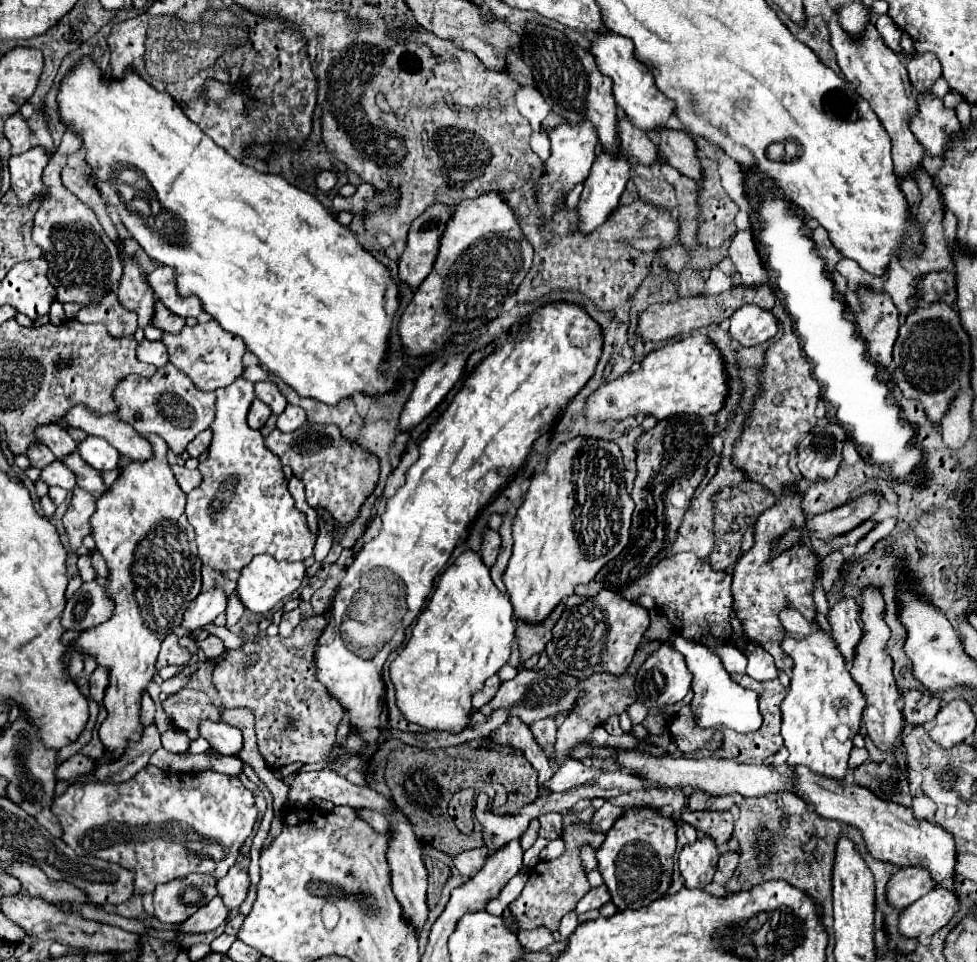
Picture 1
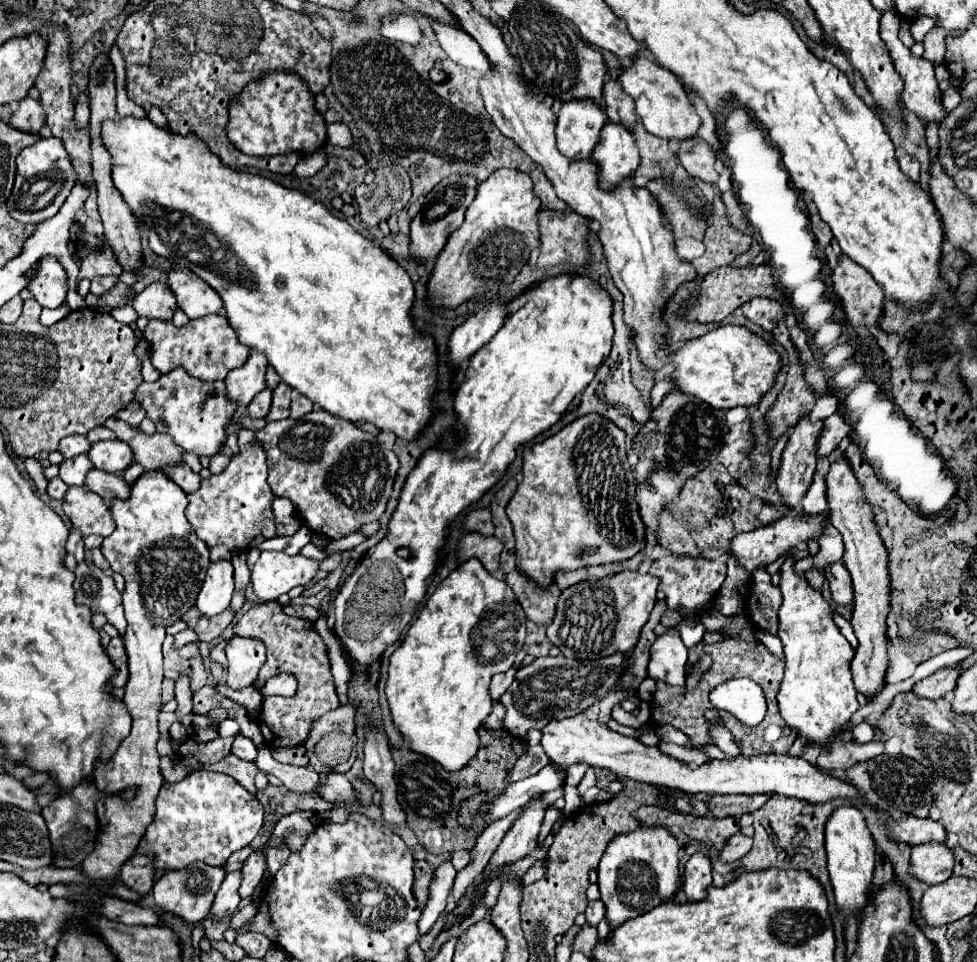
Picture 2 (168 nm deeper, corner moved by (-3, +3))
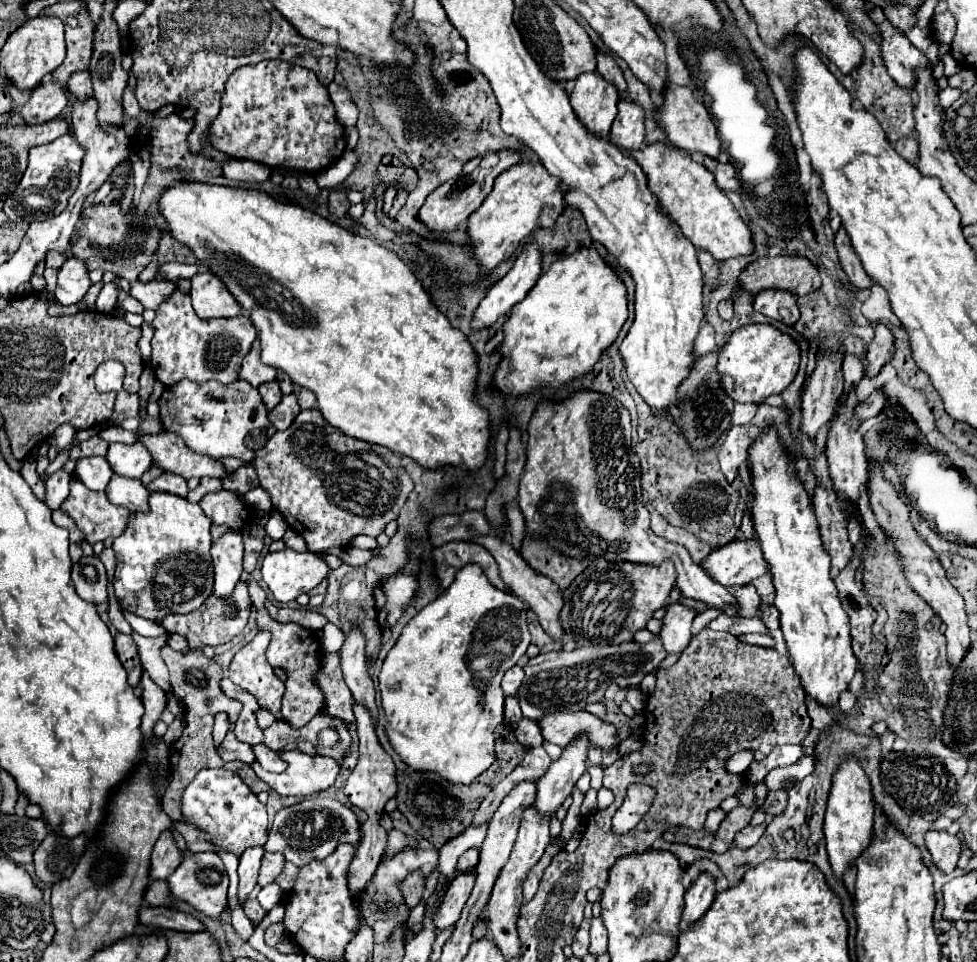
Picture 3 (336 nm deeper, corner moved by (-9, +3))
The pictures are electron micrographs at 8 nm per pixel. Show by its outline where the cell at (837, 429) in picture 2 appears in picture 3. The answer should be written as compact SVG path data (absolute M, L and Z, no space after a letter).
M876 389L866 401L860 403L860 407L856 407L856 415L860 415L860 421L870 419L870 417L874 417L874 415L878 415L882 411L884 403L886 403L884 391L882 389Z

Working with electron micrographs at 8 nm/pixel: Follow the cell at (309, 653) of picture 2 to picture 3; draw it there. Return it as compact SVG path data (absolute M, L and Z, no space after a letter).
M248 581L248 591L250 591L250 599L258 611L256 615L256 621L258 621L258 627L260 629L268 629L272 633L272 641L270 641L270 647L266 651L266 657L268 657L268 663L272 667L282 667L286 673L288 673L288 681L286 681L286 693L284 693L284 699L282 699L282 711L284 711L284 721L294 727L294 729L300 729L304 727L316 713L322 711L324 707L324 695L322 691L318 689L318 685L314 683L314 675L320 667L320 655L322 649L320 649L320 641L316 639L316 635L296 623L278 623L270 617L270 613L266 611L264 607L264 601L266 601L266 593L264 589L256 583L256 581Z

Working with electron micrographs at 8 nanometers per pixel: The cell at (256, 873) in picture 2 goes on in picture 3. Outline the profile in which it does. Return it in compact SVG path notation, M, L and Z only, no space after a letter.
M268 853L268 855L264 855L264 863L262 863L262 867L260 867L258 885L264 887L264 885L274 883L276 877L282 873L284 863L286 863L286 859L284 859L284 855L280 855L280 853Z

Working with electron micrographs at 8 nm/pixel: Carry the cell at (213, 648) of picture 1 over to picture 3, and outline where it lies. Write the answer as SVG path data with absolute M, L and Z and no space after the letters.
M260 631L250 643L246 643L232 659L228 677L252 693L258 705L270 711L276 719L282 719L280 701L284 695L284 681L274 675L274 669L266 661L266 649L270 643L270 631Z

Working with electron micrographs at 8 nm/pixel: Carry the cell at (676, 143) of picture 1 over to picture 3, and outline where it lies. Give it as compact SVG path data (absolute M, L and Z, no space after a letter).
M704 159L704 167L714 175L716 185L722 191L742 191L742 181L736 175L736 169L732 163L720 163L714 159Z

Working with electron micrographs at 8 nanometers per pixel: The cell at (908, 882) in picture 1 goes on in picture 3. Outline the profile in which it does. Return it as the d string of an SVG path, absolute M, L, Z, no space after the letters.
M928 831L926 833L926 847L932 853L936 867L944 873L952 873L958 865L960 857L960 839L946 831Z

